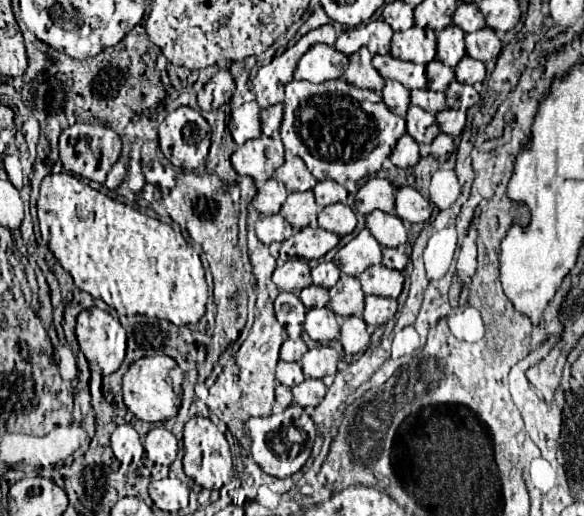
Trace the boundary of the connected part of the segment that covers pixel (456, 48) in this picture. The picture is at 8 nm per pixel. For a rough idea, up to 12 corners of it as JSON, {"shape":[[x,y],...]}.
{"shape":[[457,25],[437,35],[437,59],[455,67],[465,57],[465,33]]}

